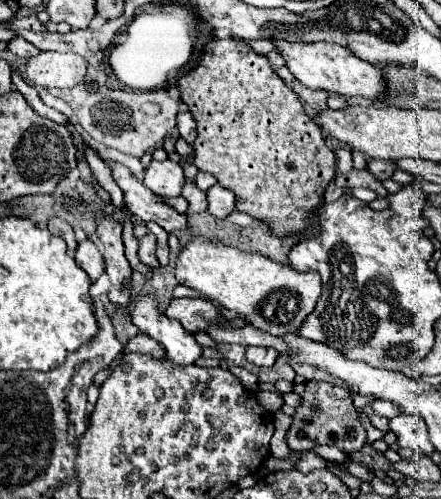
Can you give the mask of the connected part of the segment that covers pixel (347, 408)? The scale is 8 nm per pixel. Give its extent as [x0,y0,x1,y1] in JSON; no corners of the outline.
[286,381,366,455]

